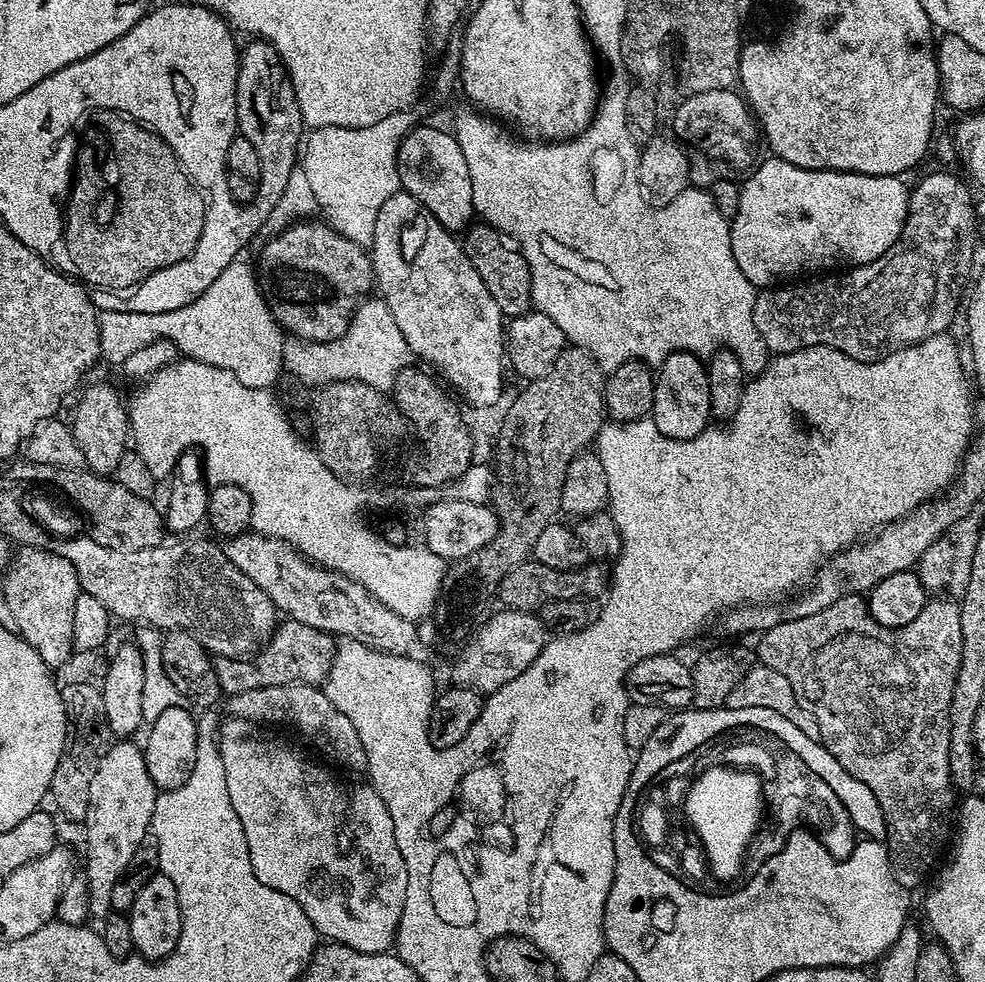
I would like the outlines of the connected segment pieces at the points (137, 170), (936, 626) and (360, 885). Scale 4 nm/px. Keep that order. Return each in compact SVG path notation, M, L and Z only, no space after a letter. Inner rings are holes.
M111 110L93 111L90 119L92 121L88 124L88 133L84 136L84 145L74 167L74 184L80 189L69 191L66 201L71 215L73 212L77 220L76 224L67 225L62 248L68 251L76 267L75 275L85 285L96 290L127 290L135 288L150 274L166 266L174 266L192 255L198 246L198 238L202 238L206 196L184 173L174 150L170 150L159 132L139 120Z
M853 594L838 598L838 602L834 602L834 606L830 606L818 614L810 614L806 618L798 618L797 620L783 620L780 624L774 625L763 633L759 640L760 645L755 645L754 648L759 663L770 666L770 670L778 670L778 674L786 674L790 686L794 686L794 694L798 698L798 702L802 702L802 710L810 710L810 714L814 714L820 727L819 741L823 744L824 749L850 775L858 778L858 782L866 785L874 794L874 798L878 798L878 806L884 815L888 857L892 863L894 878L906 890L913 890L912 888L918 887L920 883L923 885L933 875L937 865L941 863L942 857L953 839L954 813L958 808L958 796L955 796L957 793L954 791L954 785L950 778L950 702L954 694L954 682L962 654L962 618L960 617L959 603L955 599L944 600L941 604L928 602L914 622L901 628L887 628L880 625L871 616L867 599L863 595Z
M228 718L220 728L220 736L218 735L222 766L226 770L226 791L230 793L230 806L234 806L234 814L238 814L238 822L242 822L244 827L246 846L250 850L250 866L254 866L258 882L270 886L270 890L278 890L278 894L286 894L286 898L294 898L294 902L298 902L298 906L306 910L306 918L310 918L317 933L325 941L345 944L359 952L389 951L395 945L396 931L406 902L408 864L402 858L402 850L398 850L398 842L394 838L394 818L390 818L386 802L382 802L371 783L347 784L346 781L339 780L330 769L315 764L306 753L291 748L284 740L267 736L263 730L265 731L257 721Z

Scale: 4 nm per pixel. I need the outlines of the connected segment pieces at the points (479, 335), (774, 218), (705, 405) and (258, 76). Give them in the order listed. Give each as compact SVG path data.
M401 190L395 192L390 198L386 198L382 210L378 210L378 222L374 222L374 238L370 245L370 255L372 257L375 287L378 292L380 288L379 295L386 306L390 308L390 313L394 316L399 329L402 330L402 335L406 338L406 345L409 346L411 355L420 362L425 357L435 360L440 364L440 367L444 368L448 376L451 376L452 380L455 380L456 384L460 385L460 388L472 397L472 400L475 400L477 404L492 407L496 393L504 383L504 378L500 375L500 347L506 343L506 317L498 310L498 302L494 302L494 298L490 298L490 290L486 290L486 282L482 282L482 278L478 278L478 270L474 270L470 258L464 253L463 243L447 228L441 226L438 218L430 215L411 194Z
M779 158L767 159L761 159L751 169L749 180L743 181L738 214L730 220L734 262L757 289L771 288L805 274L869 264L900 241L908 222L910 191L900 176L830 172L799 168Z
M672 352L655 373L650 419L662 434L666 434L666 438L689 440L709 427L711 416L710 382L705 361L693 352Z
M259 38L249 40L252 41L246 46L243 45L240 54L236 83L236 122L239 135L250 138L254 150L258 150L260 155L260 174L255 187L257 186L256 196L261 201L257 201L273 208L278 206L282 194L286 191L286 182L298 166L306 125L298 110L294 86L278 50L274 50L272 44Z

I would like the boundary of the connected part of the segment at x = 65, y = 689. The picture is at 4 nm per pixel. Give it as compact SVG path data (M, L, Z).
M76 680L73 684L64 684L60 689L60 697L68 715L70 739L64 745L64 753L58 762L58 770L54 770L51 791L60 807L63 819L82 822L86 818L86 810L90 806L90 781L94 778L94 770L98 770L100 760L110 744L108 719L106 718L106 702L103 691L84 680Z

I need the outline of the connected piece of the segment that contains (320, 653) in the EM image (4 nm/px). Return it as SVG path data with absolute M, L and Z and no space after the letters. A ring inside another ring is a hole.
M285 619L259 652L247 658L215 657L214 667L216 677L220 682L220 691L233 697L240 692L258 690L266 686L323 685L324 681L328 679L332 659L336 656L336 645L337 641L329 633L319 632L314 626L306 626L297 620Z

